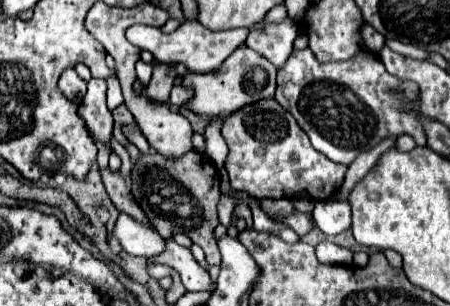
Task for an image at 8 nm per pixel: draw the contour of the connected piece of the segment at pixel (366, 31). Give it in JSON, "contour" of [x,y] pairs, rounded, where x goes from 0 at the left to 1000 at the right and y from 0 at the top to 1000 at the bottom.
{"contour":[[[811,78],[811,85],[802,92],[802,111],[807,111],[807,131],[811,131],[811,150],[816,150],[820,163],[829,163],[833,176],[856,150],[856,118],[842,111],[838,98],[829,98],[820,78]]]}

